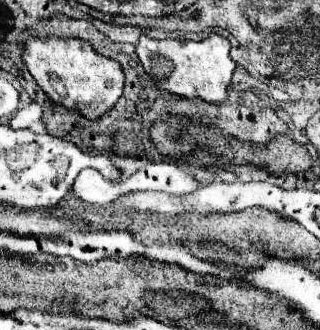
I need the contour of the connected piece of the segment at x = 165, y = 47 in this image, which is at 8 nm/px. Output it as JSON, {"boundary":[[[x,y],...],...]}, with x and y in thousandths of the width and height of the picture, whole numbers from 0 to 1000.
{"boundary":[[[663,103],[638,121],[606,127],[606,121],[544,121],[544,115],[488,121],[463,109],[438,109],[425,164],[456,224],[481,242],[481,255],[500,273],[525,273],[575,297],[631,297],[663,315],[706,303],[706,267],[738,206],[738,188],[719,176],[713,115],[688,103]]]}

